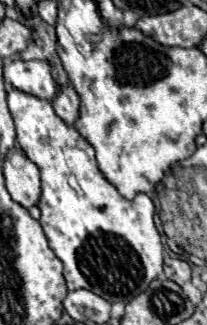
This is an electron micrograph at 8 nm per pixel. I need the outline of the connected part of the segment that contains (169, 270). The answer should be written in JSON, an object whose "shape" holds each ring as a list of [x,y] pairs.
{"shape":[[[166,255],[166,259],[164,259],[164,275],[174,283],[184,285],[186,281],[190,281],[190,265],[184,259]]]}

